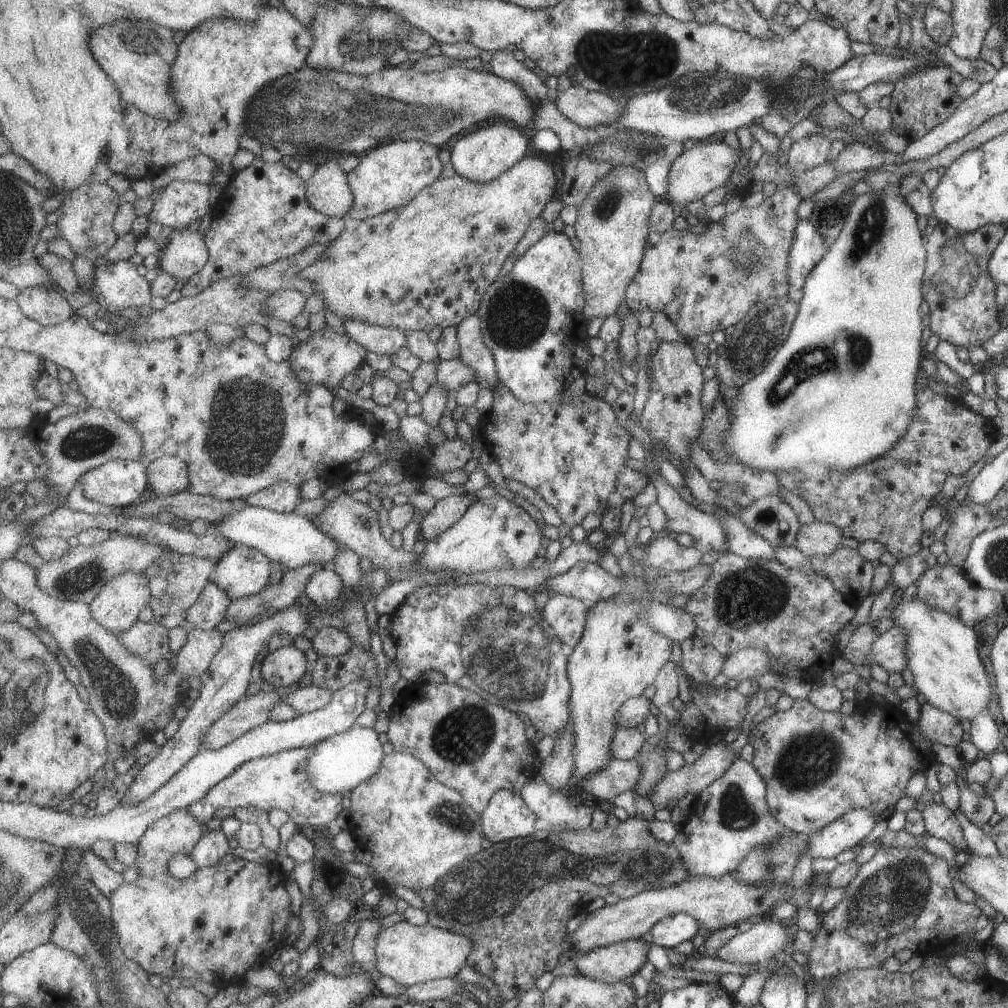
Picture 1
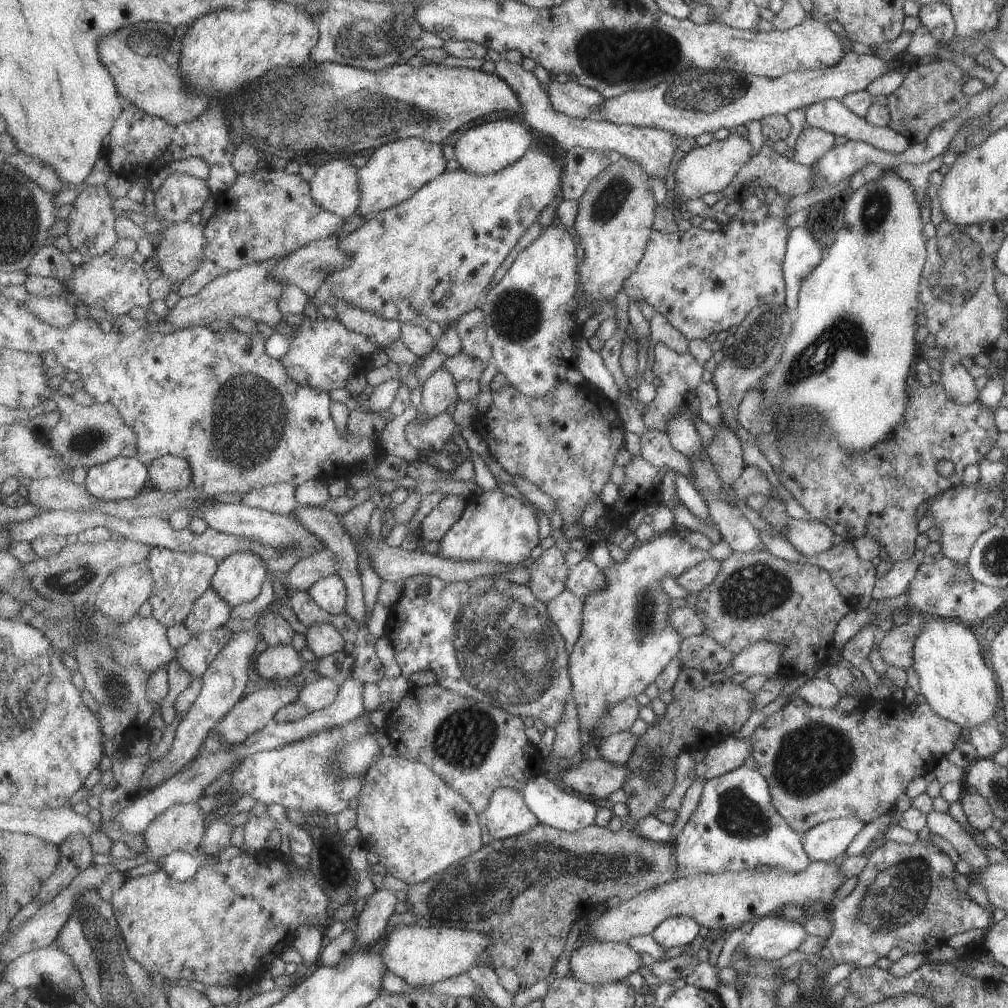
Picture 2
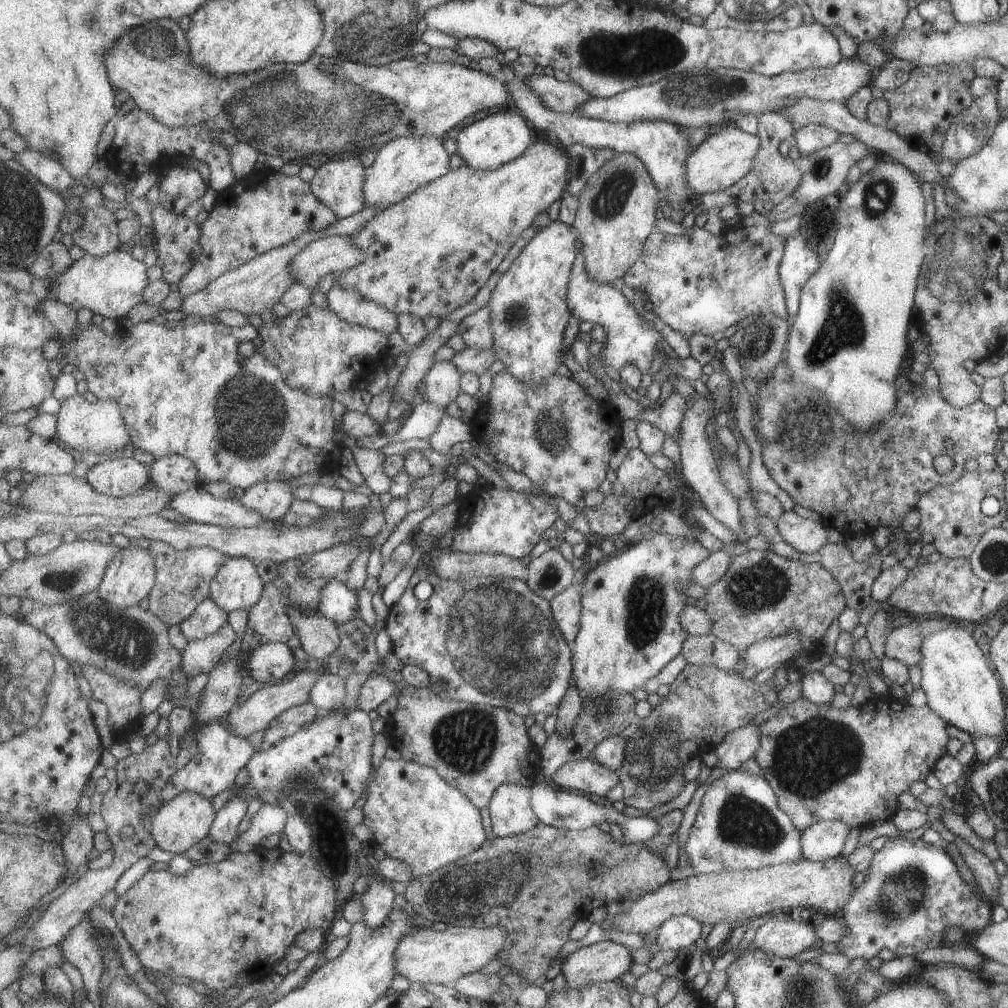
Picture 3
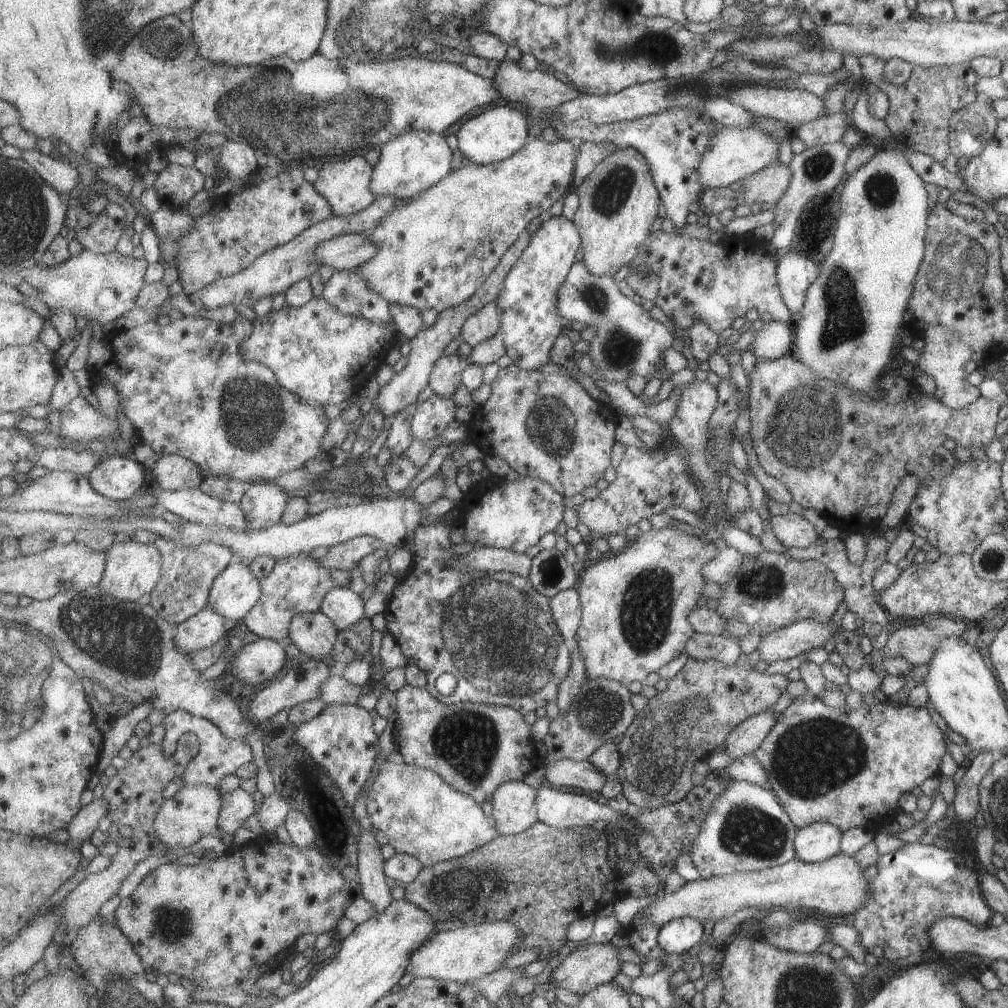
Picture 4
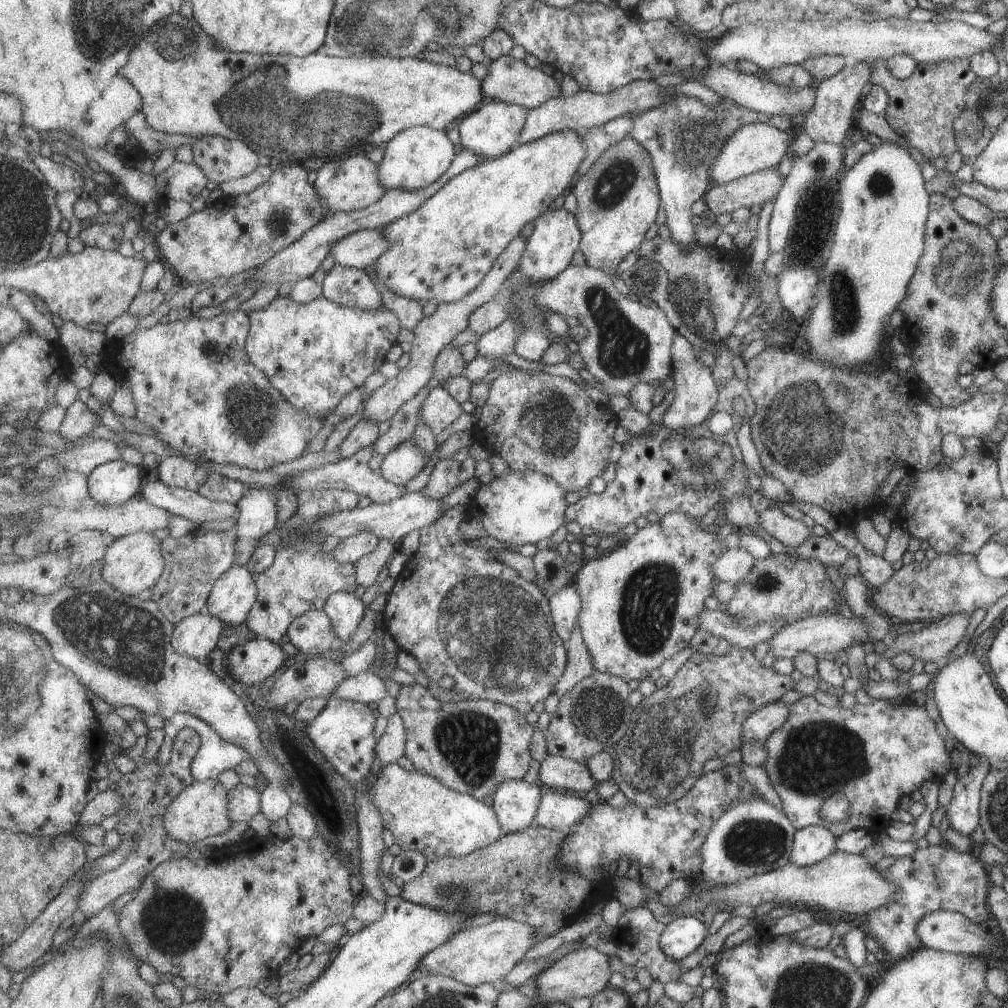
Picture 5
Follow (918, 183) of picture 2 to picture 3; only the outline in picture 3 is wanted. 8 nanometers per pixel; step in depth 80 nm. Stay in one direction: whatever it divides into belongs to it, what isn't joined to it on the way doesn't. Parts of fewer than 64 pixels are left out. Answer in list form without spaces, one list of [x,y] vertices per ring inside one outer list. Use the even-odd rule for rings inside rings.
[[[990,88],[983,96],[975,97],[970,105],[956,112],[944,134],[940,153],[933,155],[932,159],[936,163],[943,158],[956,162],[979,152],[1000,120],[996,107],[996,92]]]

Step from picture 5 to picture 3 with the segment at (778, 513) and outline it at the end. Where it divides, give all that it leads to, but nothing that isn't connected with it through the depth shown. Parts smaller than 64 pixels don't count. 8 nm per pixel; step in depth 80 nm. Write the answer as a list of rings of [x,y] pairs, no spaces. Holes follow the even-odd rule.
[[[784,511],[774,520],[782,539],[800,553],[811,554],[825,543],[825,526],[815,517],[804,519],[793,511]]]

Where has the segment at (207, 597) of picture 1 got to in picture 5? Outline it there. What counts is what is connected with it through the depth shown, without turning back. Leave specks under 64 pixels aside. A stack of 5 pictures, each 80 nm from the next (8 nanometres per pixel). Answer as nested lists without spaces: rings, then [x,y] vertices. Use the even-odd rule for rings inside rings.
[[[206,610],[191,615],[176,625],[172,645],[180,655],[206,662],[209,654],[217,648],[226,625]]]

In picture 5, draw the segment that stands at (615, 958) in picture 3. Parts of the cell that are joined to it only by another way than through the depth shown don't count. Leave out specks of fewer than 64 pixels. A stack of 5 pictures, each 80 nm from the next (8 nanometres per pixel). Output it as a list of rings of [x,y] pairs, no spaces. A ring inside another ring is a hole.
[[[581,946],[580,949],[575,949],[561,957],[550,968],[534,978],[537,984],[536,991],[538,991],[537,1002],[538,1004],[539,1002],[553,1004],[558,1001],[561,1004],[567,1004],[567,1002],[577,1000],[579,997],[591,999],[598,992],[607,988],[610,974],[611,970],[607,966],[605,954],[601,954],[599,950],[593,948]]]

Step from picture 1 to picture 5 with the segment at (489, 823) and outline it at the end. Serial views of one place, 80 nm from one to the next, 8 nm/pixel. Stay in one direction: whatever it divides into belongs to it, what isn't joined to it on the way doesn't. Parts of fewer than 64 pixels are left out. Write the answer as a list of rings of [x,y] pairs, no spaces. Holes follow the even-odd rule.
[[[505,781],[493,795],[493,805],[503,830],[508,834],[528,829],[537,816],[543,797],[538,781]]]

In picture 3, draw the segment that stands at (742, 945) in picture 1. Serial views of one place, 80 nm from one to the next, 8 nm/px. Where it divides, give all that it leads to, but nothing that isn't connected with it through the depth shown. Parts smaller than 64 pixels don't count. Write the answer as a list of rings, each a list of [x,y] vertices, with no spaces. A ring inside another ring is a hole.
[[[796,916],[791,922],[769,920],[756,929],[752,941],[766,953],[793,957],[814,944],[817,936],[812,926]]]

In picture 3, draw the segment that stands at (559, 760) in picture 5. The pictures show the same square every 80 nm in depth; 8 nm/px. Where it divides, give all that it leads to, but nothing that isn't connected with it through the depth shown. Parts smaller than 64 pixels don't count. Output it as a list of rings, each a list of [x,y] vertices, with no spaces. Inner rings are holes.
[[[589,758],[569,761],[558,768],[551,782],[560,788],[571,788],[587,794],[605,796],[605,793],[619,782],[619,776],[596,760]]]

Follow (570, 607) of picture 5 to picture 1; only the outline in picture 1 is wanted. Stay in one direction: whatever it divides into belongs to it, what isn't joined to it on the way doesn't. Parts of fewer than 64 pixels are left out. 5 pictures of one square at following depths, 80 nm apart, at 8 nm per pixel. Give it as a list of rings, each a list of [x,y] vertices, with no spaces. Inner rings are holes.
[[[556,594],[549,599],[549,602],[541,611],[546,621],[556,630],[562,642],[574,648],[580,644],[592,606],[593,604],[590,601],[584,601],[569,595]]]

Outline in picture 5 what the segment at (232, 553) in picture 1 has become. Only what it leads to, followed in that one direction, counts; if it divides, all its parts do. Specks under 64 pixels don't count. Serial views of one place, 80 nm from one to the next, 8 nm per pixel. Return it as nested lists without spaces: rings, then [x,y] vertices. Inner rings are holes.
[[[236,564],[221,576],[210,594],[206,611],[220,618],[227,626],[246,622],[258,599],[254,574],[245,565]]]

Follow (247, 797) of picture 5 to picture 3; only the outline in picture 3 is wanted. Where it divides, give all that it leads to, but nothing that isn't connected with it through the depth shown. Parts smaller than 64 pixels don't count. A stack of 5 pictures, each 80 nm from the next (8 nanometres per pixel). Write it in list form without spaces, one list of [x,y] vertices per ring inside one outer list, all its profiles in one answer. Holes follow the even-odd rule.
[[[239,794],[233,795],[218,811],[209,834],[212,840],[230,845],[238,837],[239,824],[247,816],[249,808],[249,802]]]

